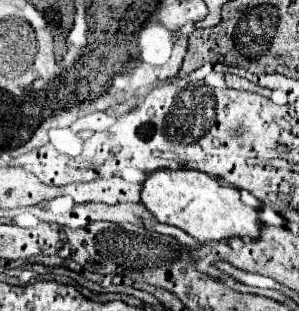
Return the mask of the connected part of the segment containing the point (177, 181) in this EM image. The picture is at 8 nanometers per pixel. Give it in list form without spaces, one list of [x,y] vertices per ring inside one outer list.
[[[158,170],[148,174],[142,184],[142,202],[162,224],[182,228],[198,242],[226,242],[230,238],[260,236],[258,208],[246,206],[240,200],[240,190],[222,186],[216,178],[198,170]]]

